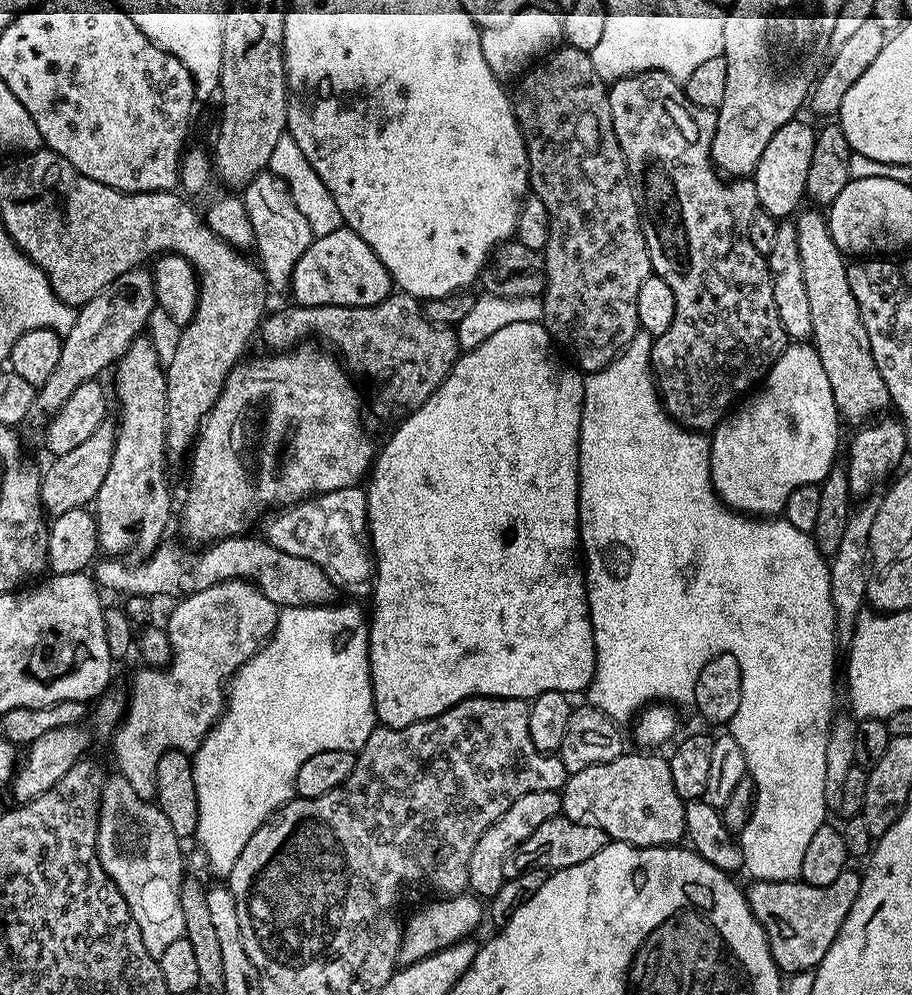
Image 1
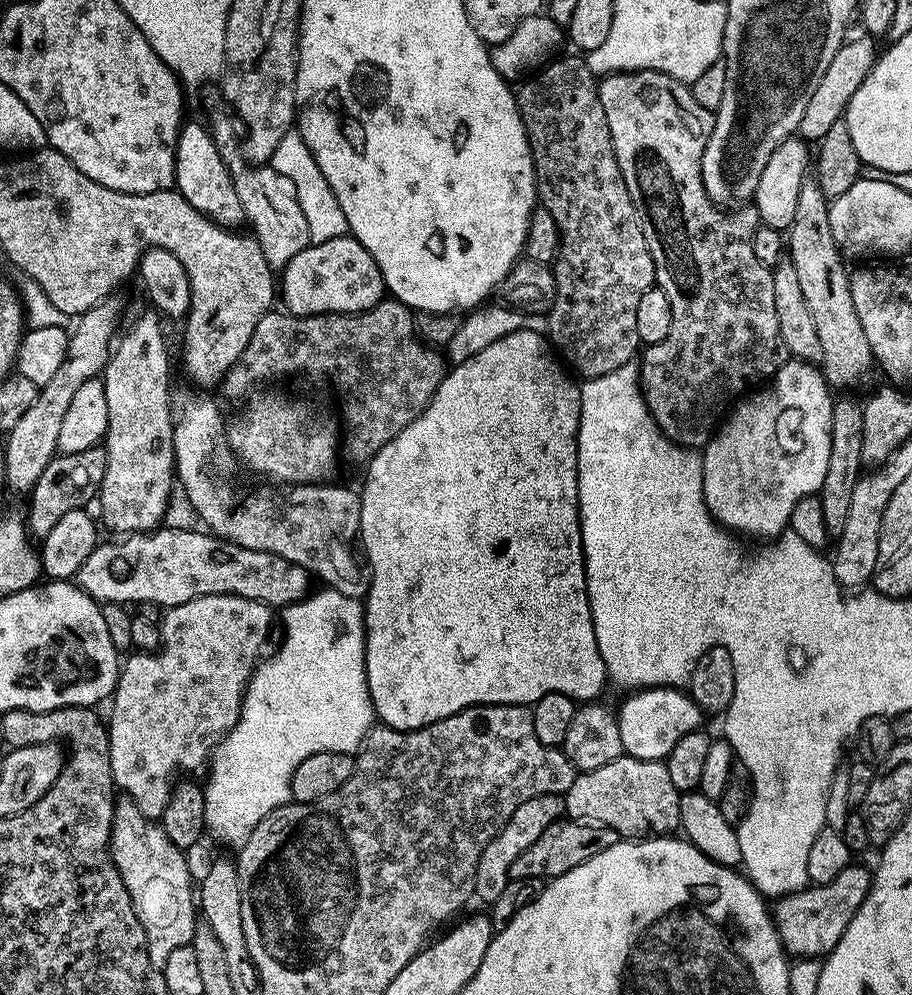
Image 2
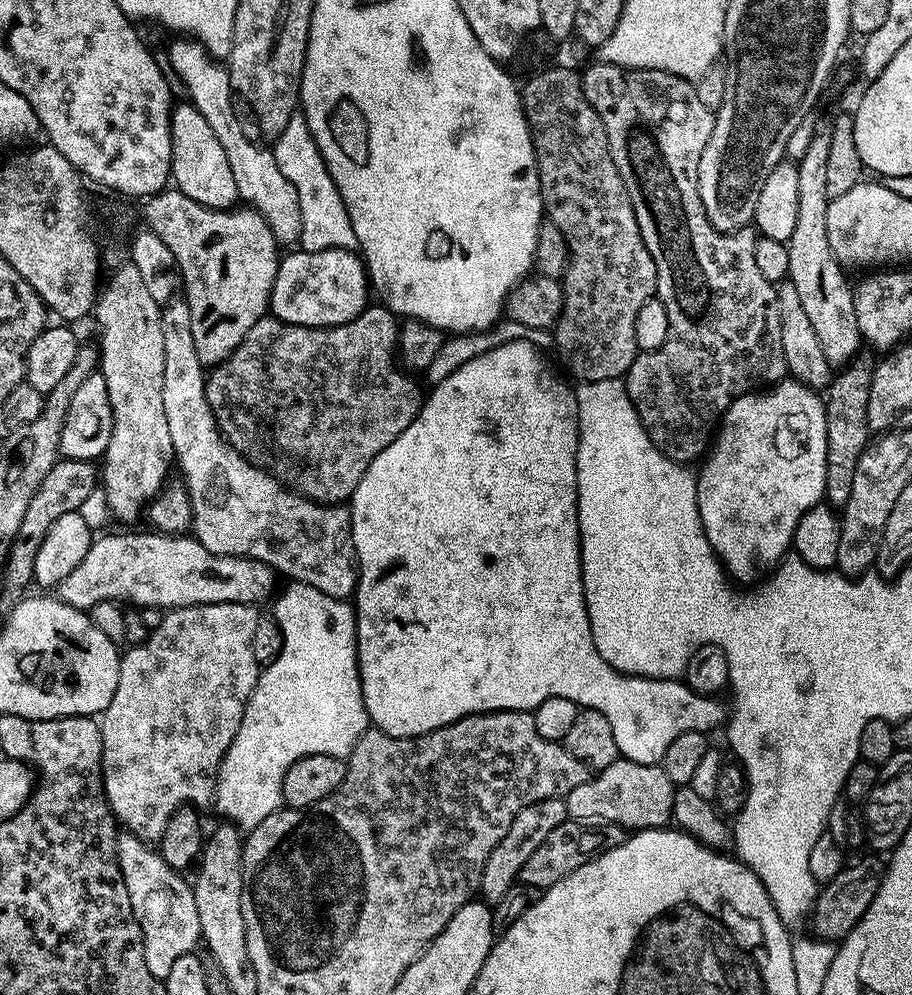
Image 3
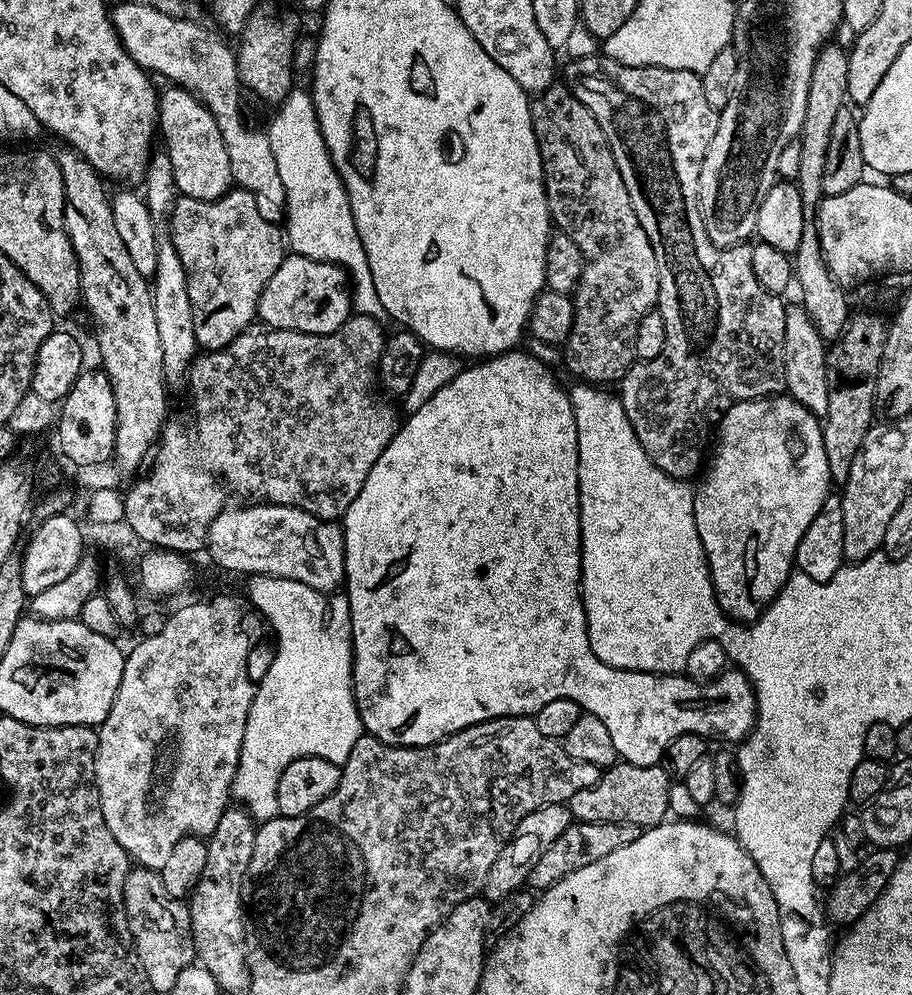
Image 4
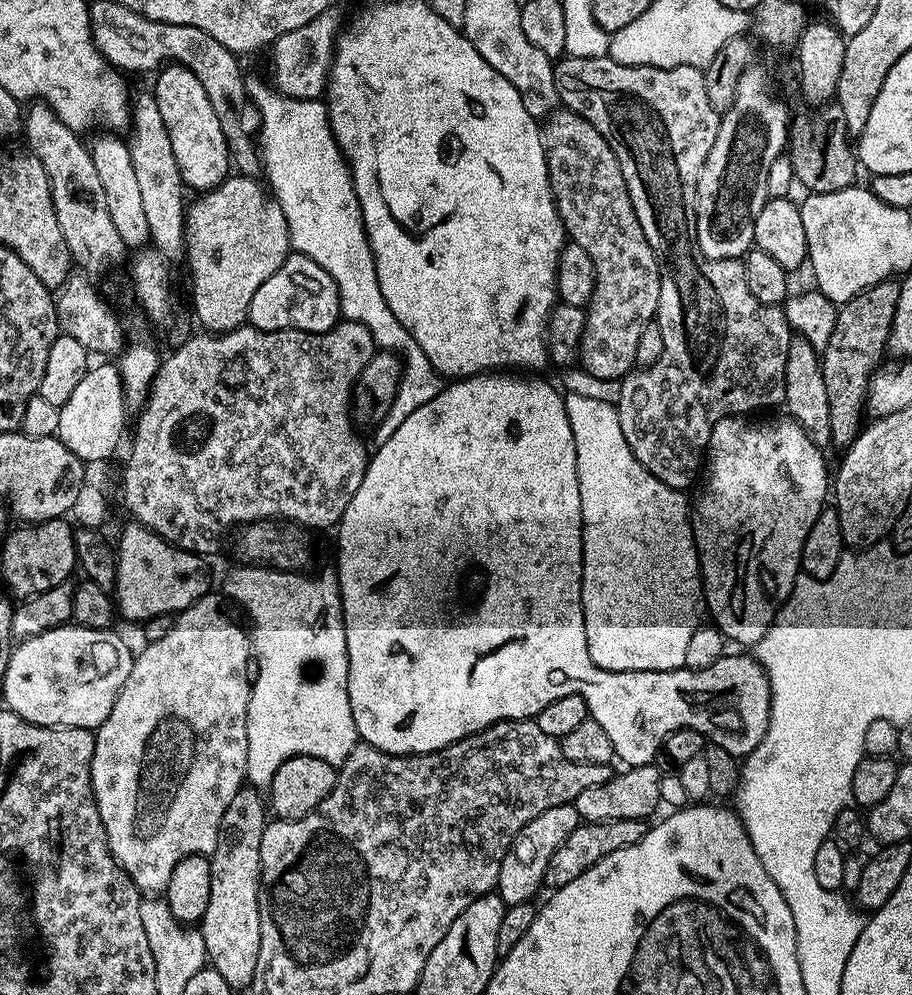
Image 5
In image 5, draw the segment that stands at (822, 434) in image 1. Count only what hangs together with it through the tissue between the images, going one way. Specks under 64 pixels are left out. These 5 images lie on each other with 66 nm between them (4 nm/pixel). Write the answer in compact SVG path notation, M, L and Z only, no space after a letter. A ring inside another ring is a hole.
M781 414L777 420L756 420L760 418L745 418L744 416L727 416L722 418L710 430L708 447L706 449L706 471L703 473L704 485L700 488L700 497L694 500L694 515L692 521L692 537L696 543L696 553L700 556L700 580L704 583L704 602L707 615L711 623L721 633L725 641L736 644L748 644L755 646L766 634L766 630L780 613L780 607L788 601L792 595L792 587L796 577L801 575L800 559L802 558L802 546L806 536L810 534L815 520L826 507L826 501L830 496L830 468L824 465L824 452L808 437L808 432L796 420Z

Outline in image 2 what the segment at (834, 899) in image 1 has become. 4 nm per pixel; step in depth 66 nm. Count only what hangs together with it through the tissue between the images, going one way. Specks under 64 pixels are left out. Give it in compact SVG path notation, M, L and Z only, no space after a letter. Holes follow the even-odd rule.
M859 862L849 864L838 878L819 886L803 888L801 892L792 892L789 896L779 897L771 909L773 923L785 953L792 958L823 958L838 946L838 938L846 934L850 918L858 914L858 906L872 888L872 872L864 869Z

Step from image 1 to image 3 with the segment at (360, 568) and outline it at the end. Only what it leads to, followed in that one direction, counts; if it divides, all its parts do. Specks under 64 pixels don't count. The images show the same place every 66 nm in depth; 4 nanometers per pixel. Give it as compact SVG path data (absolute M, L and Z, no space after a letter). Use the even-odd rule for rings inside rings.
M172 298L163 305L162 308L162 346L166 350L166 370L162 372L162 406L166 406L166 426L170 426L170 442L172 443L172 454L175 463L178 465L178 472L182 477L182 482L188 490L188 497L192 503L192 526L191 531L194 533L196 540L202 542L202 546L206 546L206 550L210 550L210 554L222 554L223 556L249 556L252 560L257 560L263 564L268 564L281 577L289 576L289 581L298 584L309 584L318 590L322 590L322 594L332 596L336 600L348 600L355 593L356 577L358 575L358 565L356 562L356 551L354 550L354 542L352 541L352 513L347 507L339 504L318 504L314 500L308 500L299 492L291 487L283 488L274 477L268 472L263 472L260 468L255 468L246 457L240 456L241 449L233 446L226 439L220 427L216 425L216 416L212 413L212 408L208 404L206 398L206 390L204 382L206 379L205 365L200 363L198 358L198 350L194 350L194 333L190 330L190 306L187 299Z

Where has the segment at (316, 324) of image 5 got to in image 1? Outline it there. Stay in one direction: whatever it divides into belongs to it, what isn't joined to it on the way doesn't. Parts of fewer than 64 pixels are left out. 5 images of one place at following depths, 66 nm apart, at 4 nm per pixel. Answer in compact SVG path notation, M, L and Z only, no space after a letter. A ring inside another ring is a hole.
M341 226L325 236L313 239L292 272L290 293L300 306L350 306L365 308L385 300L393 291L392 276L357 232Z

